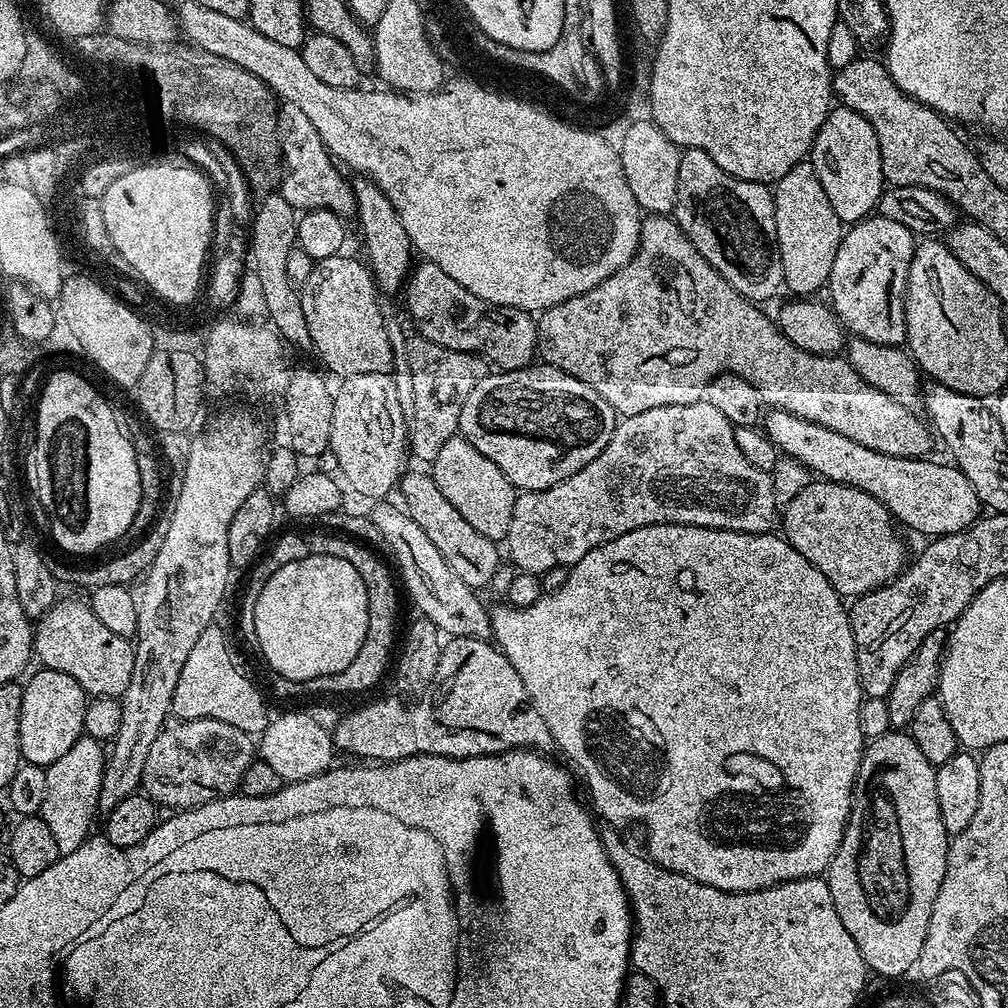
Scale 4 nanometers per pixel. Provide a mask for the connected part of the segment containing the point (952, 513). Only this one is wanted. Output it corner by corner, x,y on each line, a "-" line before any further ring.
769,411
763,417
762,428
783,455
802,462
817,477
857,488
878,498
878,502
886,505
905,529
913,528
924,538
958,533
972,527
981,515
982,505
973,484
954,464
878,454
866,450
866,446
858,446
858,442
850,442
850,438
842,434
834,434
834,430
826,430
826,426
811,424
789,412

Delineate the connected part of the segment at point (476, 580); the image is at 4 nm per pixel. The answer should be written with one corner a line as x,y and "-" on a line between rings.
405,471
401,475
398,492
404,495
403,507
414,518
414,522
426,530
426,538
438,546
438,554
446,558
446,566
450,566
450,570
454,570
454,574
458,574
466,586
474,590
487,589
502,563
500,552
496,549
499,548
497,541
486,538
486,534
478,534
478,530
474,530
474,526
470,526
470,522
466,522
466,518
462,518
454,506
450,506
449,500
443,496
442,490
438,490
427,471

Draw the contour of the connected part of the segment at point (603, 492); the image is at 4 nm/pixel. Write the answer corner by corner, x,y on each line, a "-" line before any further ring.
702,399
686,406
654,406
654,410
642,410
642,414
623,417
617,423
610,442
606,442
606,450
594,458
594,462
582,466
578,474
570,474
562,482
550,486
541,492
520,492
514,502
514,514
510,518
510,530
506,537
511,563
521,572
541,574
551,567
571,566
577,564
590,550
610,542
614,538
622,538
622,534
630,534
630,530
638,530
642,526
655,524
689,524
699,528
721,528
731,532
772,532
774,523
778,520
778,506
774,502
774,486
772,477
767,472
758,470
758,466
750,466
749,460
738,450
738,442
734,442
734,426
718,410
718,406
710,406
708,400

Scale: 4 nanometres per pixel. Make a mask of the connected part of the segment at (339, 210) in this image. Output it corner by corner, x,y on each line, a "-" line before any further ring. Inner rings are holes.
284,102
279,105
277,120
280,159
284,162
284,177
280,179
278,195
286,198
286,202
290,202
290,206
297,210
325,208
344,218
355,217
356,208
346,210
346,206
326,206
326,202
318,202
318,190
320,196
326,192
324,188
320,188
322,182
332,184
336,180
341,180
345,173
334,163
332,153
325,148
324,144
318,144
318,130
314,130
310,118
306,118
306,114
298,110
298,106

